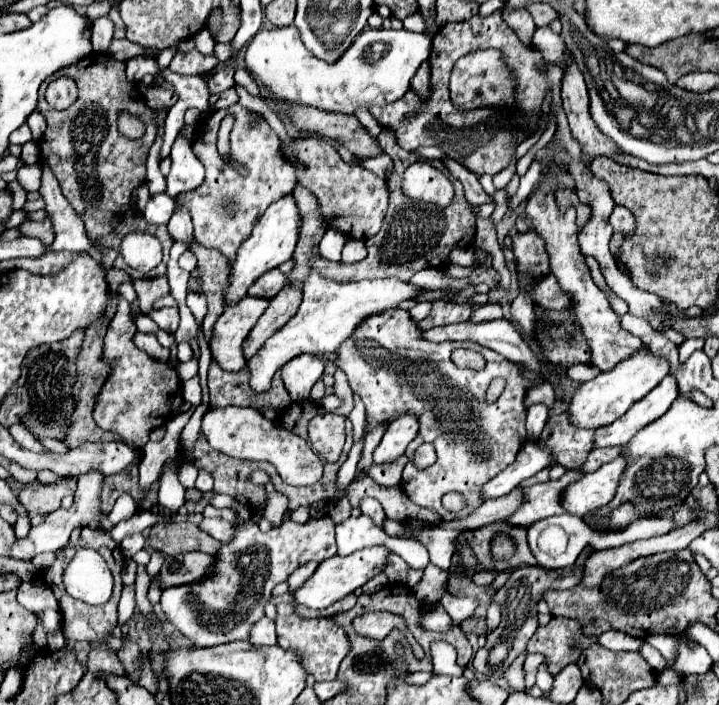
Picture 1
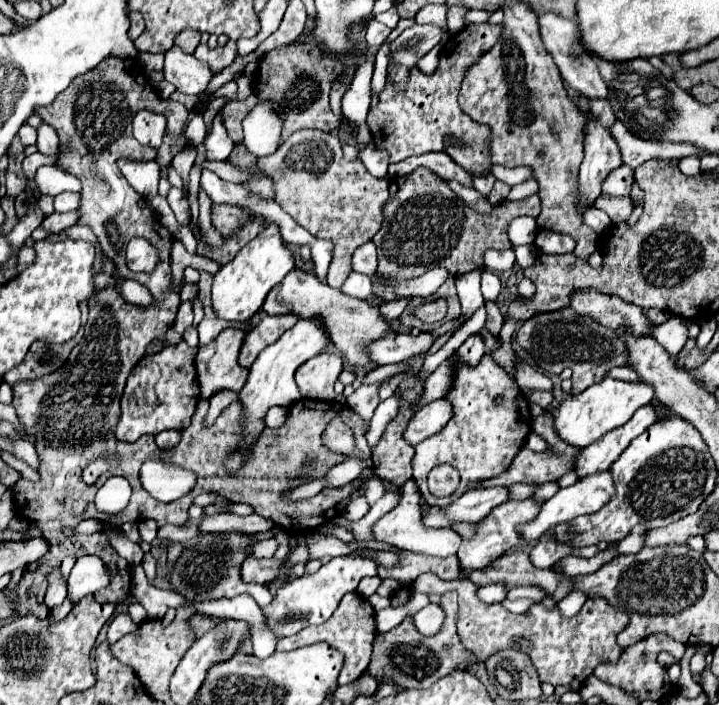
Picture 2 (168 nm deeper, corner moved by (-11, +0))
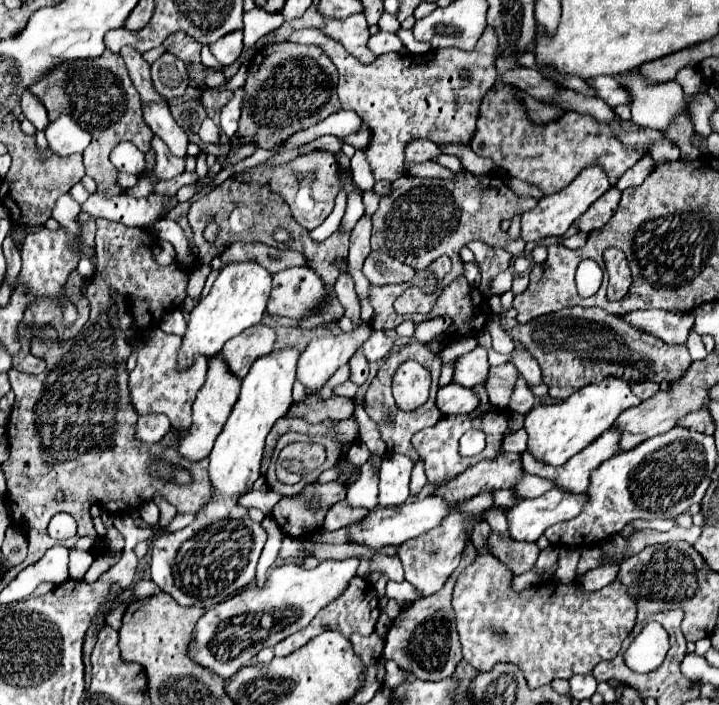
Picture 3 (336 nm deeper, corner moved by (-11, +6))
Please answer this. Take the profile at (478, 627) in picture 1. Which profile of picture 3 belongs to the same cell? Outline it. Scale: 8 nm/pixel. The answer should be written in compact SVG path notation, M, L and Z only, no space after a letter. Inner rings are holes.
M479 555L473 565L469 565L465 571L461 571L461 575L459 575L457 583L455 583L455 589L453 589L453 611L455 611L455 619L457 619L457 633L459 633L461 647L463 647L463 659L465 659L467 663L471 663L471 665L473 665L475 669L479 669L479 671L489 671L497 661L515 663L517 667L523 669L525 679L527 679L527 683L529 683L531 689L541 687L541 685L545 685L545 683L551 683L551 681L557 679L557 677L559 677L559 679L569 679L569 677L575 675L575 673L579 673L579 675L591 675L591 671L593 671L593 667L595 667L597 663L615 659L615 655L621 651L621 643L625 641L625 637L631 633L631 629L633 629L633 625L635 625L635 613L637 613L635 601L629 597L627 589L625 589L619 581L613 581L611 585L607 585L607 587L603 587L603 589L599 589L599 591L593 591L593 593L581 591L579 585L577 585L577 581L573 581L573 583L569 583L569 585L561 585L561 583L549 579L549 581L537 583L537 585L533 585L533 587L529 587L529 589L525 589L525 591L521 591L521 593L515 593L515 591L509 587L509 583L511 583L511 571L507 571L507 567L503 567L503 563L499 563L499 559L493 559L493 555Z

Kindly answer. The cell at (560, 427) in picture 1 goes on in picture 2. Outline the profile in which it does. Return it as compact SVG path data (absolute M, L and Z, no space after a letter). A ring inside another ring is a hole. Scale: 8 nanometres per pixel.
M549 413L539 415L539 417L535 419L533 427L535 427L535 431L543 431L543 437L545 437L545 439L553 445L553 449L555 449L553 453L531 453L529 449L521 449L521 451L515 455L515 459L513 459L513 463L509 465L507 471L503 471L501 475L491 477L491 479L487 479L487 481L483 481L483 483L479 483L479 485L471 485L471 487L475 487L475 489L487 489L487 487L509 487L509 485L513 485L513 483L543 485L543 483L547 483L547 481L557 481L563 473L571 471L573 457L579 453L579 449L571 449L571 445L563 445L563 441L559 441L559 439L555 437L555 433L553 433L553 429L551 429L551 415L549 415Z

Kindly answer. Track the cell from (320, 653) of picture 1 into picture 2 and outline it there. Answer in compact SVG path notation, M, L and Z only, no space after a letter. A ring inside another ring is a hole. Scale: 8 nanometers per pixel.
M347 593L347 597L343 597L343 601L339 603L337 611L325 623L311 625L295 637L283 637L283 641L277 641L277 651L293 651L293 649L299 649L305 645L325 641L345 655L345 665L341 669L339 685L347 685L347 683L355 681L367 669L367 665L371 661L371 647L373 647L375 633L377 633L375 631L375 611L373 611L371 603L367 601L367 597L363 597L359 593Z

